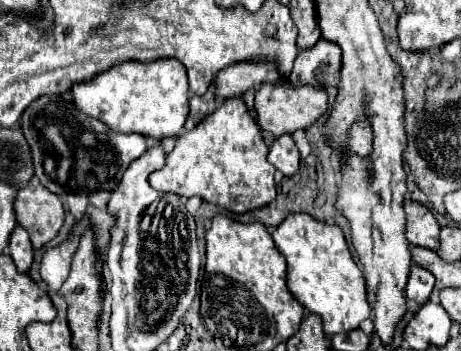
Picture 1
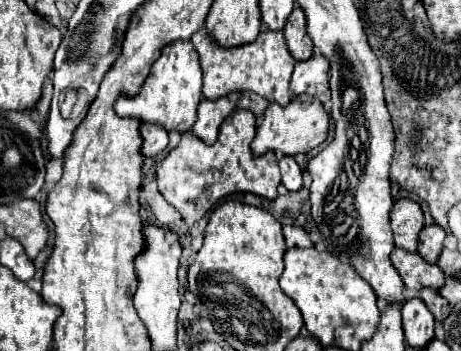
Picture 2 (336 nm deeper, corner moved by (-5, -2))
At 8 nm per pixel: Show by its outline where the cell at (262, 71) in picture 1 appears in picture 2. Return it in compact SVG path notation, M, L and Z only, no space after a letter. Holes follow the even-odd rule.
M221 97L215 101L207 101L203 99L199 103L197 109L197 123L193 125L191 133L195 137L199 137L203 143L213 145L217 141L217 133L219 133L219 125L223 123L223 119L233 111L233 103L229 101L229 97Z

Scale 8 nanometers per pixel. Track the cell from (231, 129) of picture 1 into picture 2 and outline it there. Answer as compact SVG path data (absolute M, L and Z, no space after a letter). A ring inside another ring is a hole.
M235 111L221 123L217 143L205 145L195 135L183 133L179 145L173 151L169 151L161 163L157 163L159 191L165 197L165 201L181 213L187 225L195 225L207 211L215 207L219 199L231 193L241 191L265 199L275 199L279 183L283 183L287 191L299 191L303 187L301 167L295 163L293 157L281 157L277 167L275 153L265 153L261 157L253 155L249 143L255 137L255 123L257 119L251 111Z

